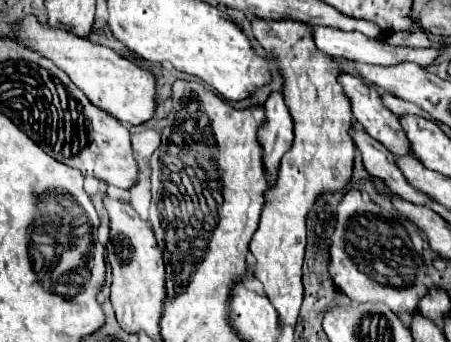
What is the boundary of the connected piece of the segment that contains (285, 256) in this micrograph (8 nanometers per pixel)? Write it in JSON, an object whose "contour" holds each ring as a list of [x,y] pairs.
{"contour":[[[252,17],[252,21],[256,41],[270,53],[284,79],[284,97],[294,119],[294,143],[280,161],[276,183],[264,191],[264,209],[250,251],[256,257],[256,279],[264,285],[282,325],[296,325],[304,297],[302,259],[306,247],[306,215],[320,195],[340,193],[350,183],[354,143],[348,129],[352,127],[354,117],[350,101],[336,81],[340,71],[332,65],[332,57],[316,49],[308,25],[298,21],[266,21],[258,17]]]}

